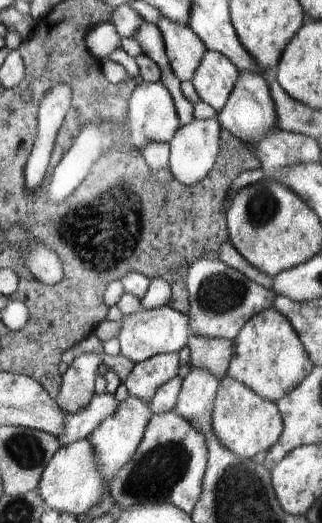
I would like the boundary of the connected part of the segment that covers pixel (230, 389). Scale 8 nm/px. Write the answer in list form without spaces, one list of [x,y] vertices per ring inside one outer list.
[[[227,375],[219,386],[213,412],[213,430],[219,436],[219,442],[233,454],[253,459],[261,452],[269,453],[279,443],[284,434],[284,421],[275,402],[259,396],[253,388]]]

